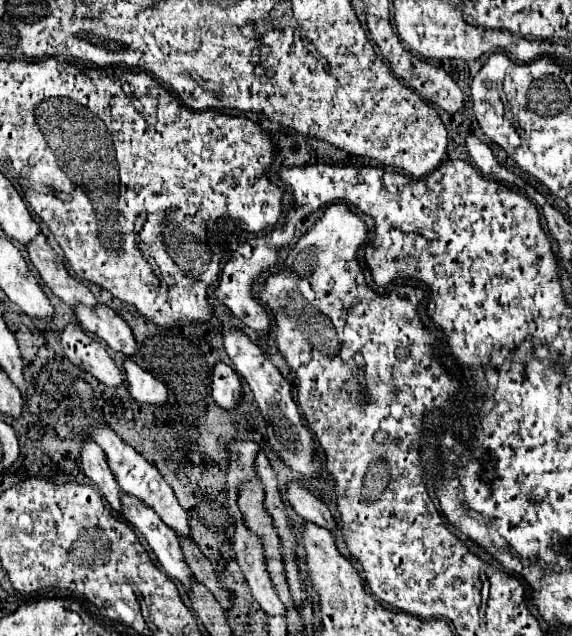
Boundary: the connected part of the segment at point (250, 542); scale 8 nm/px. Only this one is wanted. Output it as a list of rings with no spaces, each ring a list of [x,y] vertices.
[[[237,517],[237,523],[235,523],[233,551],[235,551],[237,565],[241,567],[241,571],[245,575],[245,581],[251,589],[251,595],[261,605],[261,609],[267,615],[285,615],[285,607],[279,601],[279,597],[275,595],[269,573],[265,571],[261,543],[255,535],[251,535],[247,531],[241,517]]]

